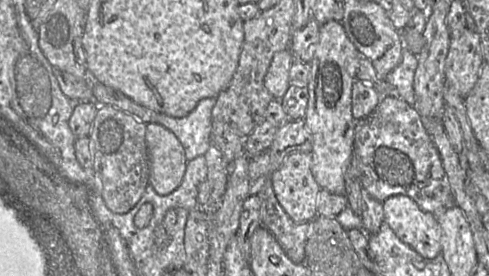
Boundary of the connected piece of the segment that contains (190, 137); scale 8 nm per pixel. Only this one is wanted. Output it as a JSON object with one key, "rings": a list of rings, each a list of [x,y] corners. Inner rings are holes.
{"rings":[[[215,97],[203,98],[188,115],[182,118],[157,112],[155,123],[174,133],[184,148],[187,161],[205,155],[210,146],[212,109],[215,103]]]}

